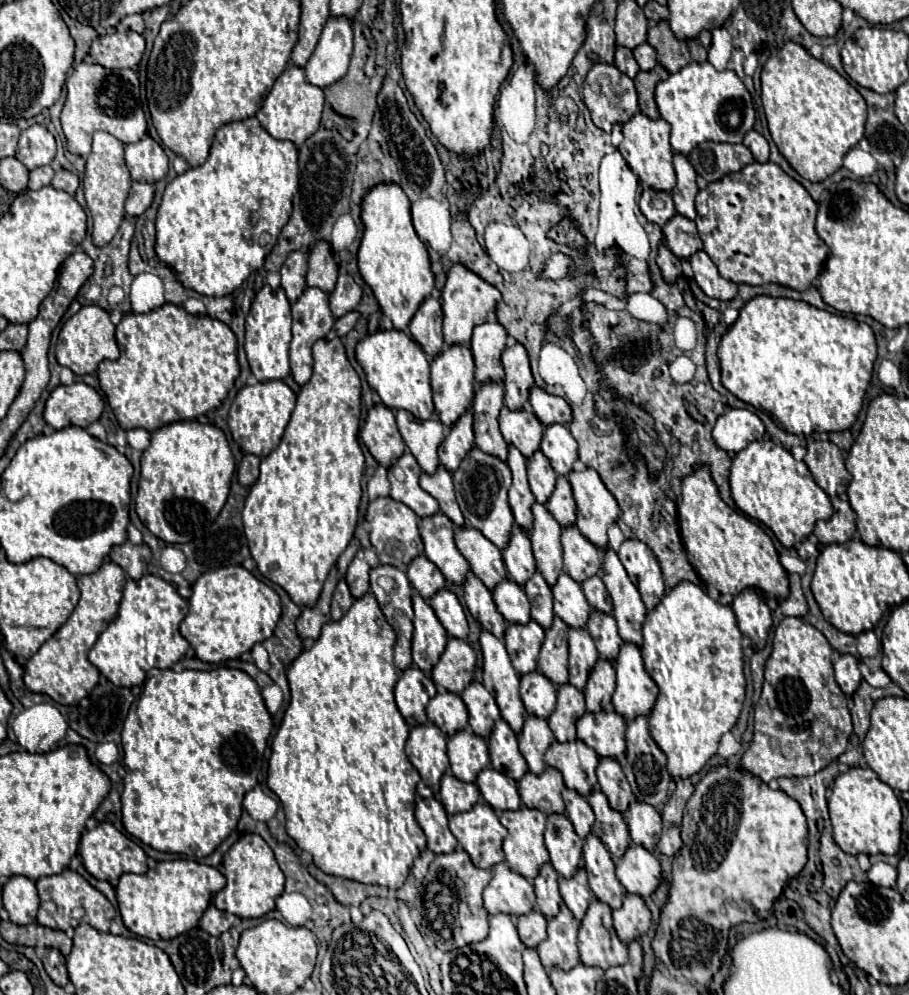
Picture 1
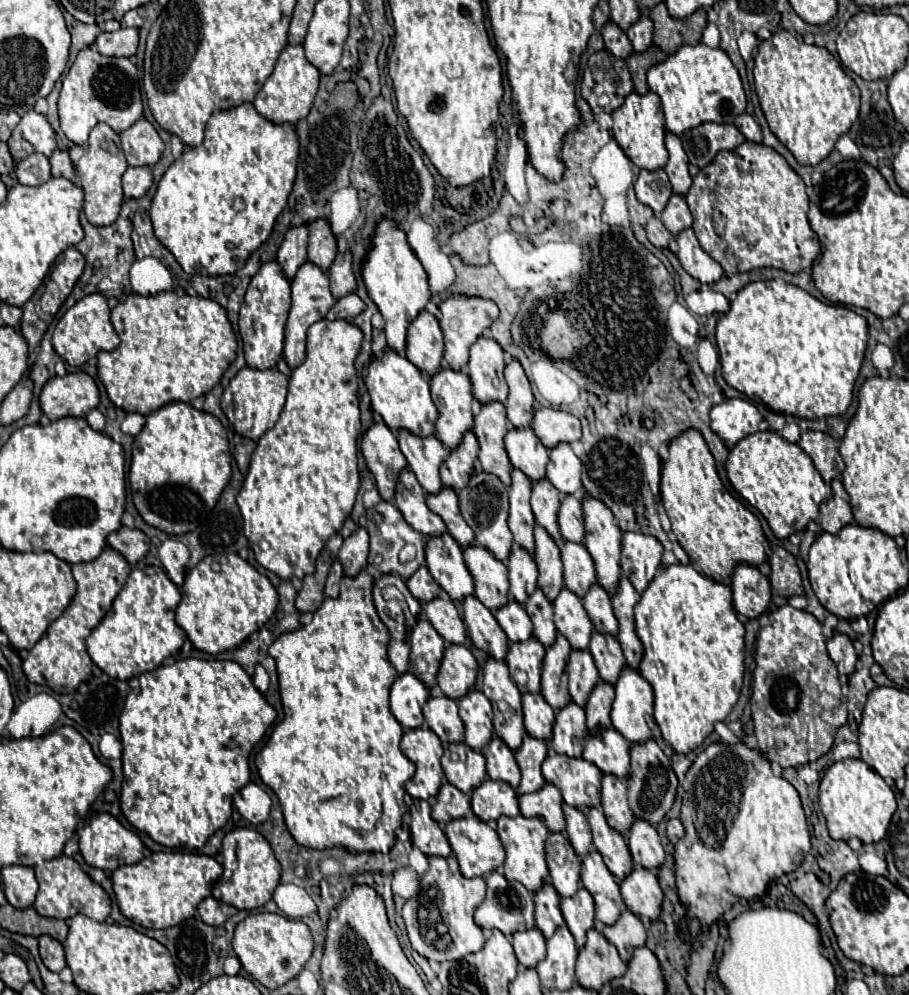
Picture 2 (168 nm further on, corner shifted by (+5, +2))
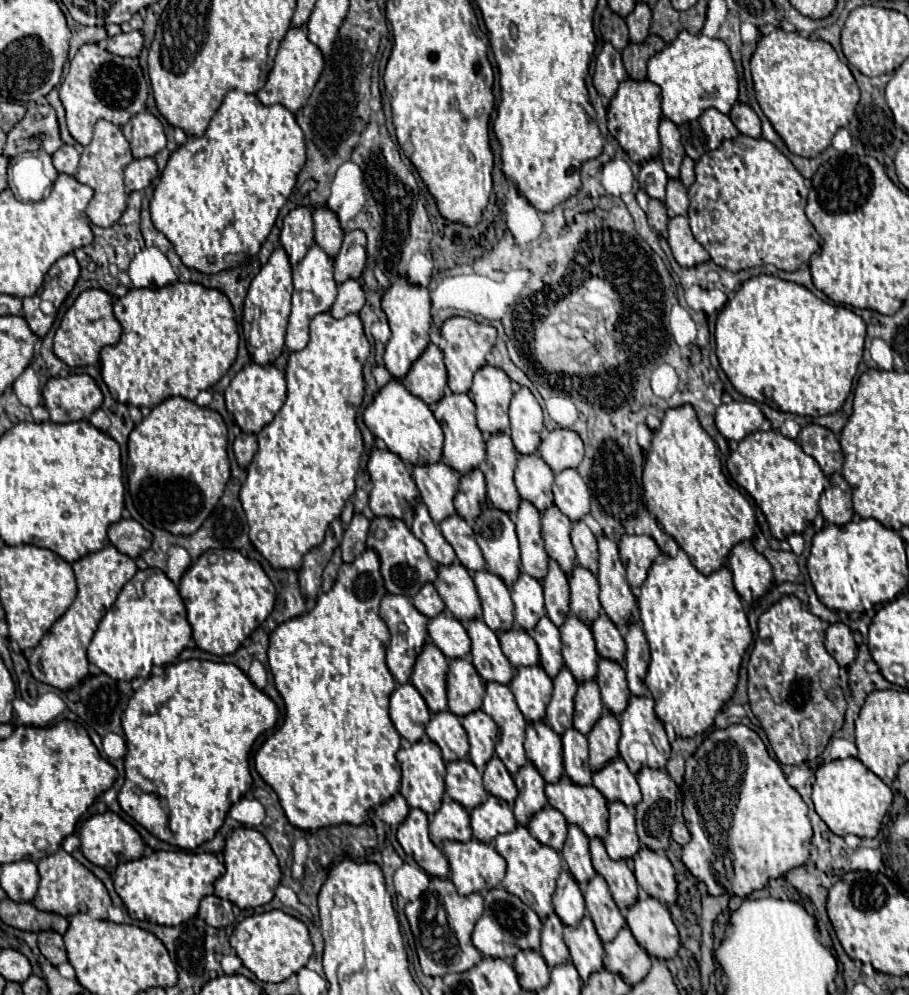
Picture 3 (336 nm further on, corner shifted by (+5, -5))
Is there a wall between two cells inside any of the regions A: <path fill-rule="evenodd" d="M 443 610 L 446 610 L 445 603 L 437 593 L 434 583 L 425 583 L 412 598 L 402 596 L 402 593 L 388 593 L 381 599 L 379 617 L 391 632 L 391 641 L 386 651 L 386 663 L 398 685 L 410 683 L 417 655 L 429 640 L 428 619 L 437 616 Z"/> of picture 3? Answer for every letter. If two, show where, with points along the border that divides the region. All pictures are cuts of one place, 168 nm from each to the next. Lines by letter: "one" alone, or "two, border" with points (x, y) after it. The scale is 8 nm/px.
A: two, border (411, 598), (411, 602), (428, 618)

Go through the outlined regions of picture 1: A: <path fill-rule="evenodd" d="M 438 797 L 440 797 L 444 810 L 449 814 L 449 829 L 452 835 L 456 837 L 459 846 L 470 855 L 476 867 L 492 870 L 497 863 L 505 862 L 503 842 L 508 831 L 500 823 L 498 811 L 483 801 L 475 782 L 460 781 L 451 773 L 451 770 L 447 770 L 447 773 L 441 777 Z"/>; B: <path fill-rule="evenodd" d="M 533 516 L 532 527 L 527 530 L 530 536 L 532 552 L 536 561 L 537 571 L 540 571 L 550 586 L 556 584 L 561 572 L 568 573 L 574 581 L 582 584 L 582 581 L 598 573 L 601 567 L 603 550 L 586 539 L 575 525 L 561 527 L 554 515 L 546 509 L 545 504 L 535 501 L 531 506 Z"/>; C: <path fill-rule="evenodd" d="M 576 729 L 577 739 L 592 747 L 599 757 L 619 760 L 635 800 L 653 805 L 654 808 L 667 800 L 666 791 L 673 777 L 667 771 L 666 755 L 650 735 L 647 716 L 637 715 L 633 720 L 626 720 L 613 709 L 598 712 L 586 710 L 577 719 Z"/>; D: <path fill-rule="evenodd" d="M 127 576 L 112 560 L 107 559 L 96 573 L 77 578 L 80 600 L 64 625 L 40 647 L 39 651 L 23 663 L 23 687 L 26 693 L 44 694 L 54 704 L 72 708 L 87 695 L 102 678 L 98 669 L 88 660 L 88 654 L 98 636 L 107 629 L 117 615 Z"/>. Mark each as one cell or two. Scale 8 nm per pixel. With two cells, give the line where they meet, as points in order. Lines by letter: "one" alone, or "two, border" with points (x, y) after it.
A: two, border (481, 799), (468, 810), (449, 814)
B: two, border (562, 527), (559, 540), (562, 548), (563, 571)
C: two, border (626, 720), (624, 731), (625, 753), (618, 759)
D: one

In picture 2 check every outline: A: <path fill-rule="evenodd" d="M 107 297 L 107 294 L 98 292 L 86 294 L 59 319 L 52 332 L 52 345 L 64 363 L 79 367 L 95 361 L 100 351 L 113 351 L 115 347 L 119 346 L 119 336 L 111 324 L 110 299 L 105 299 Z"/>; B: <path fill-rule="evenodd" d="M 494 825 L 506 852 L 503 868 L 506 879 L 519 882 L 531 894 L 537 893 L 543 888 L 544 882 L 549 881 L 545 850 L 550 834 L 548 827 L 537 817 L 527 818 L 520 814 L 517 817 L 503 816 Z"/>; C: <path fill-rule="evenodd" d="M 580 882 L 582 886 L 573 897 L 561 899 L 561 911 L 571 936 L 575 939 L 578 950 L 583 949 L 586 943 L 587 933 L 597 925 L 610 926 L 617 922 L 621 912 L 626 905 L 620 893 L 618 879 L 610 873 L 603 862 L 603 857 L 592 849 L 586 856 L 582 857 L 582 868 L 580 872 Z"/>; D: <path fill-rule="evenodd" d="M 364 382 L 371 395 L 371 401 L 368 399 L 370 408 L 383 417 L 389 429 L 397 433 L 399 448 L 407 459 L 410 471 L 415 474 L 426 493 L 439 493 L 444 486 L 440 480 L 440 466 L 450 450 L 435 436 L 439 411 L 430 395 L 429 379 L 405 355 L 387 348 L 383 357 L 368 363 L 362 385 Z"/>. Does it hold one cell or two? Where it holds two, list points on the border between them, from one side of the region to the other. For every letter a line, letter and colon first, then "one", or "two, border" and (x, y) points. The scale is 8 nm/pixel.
A: one
B: one
C: two, border (582, 885), (592, 897), (597, 924)
D: two, border (397, 433), (403, 429), (422, 437), (434, 436)

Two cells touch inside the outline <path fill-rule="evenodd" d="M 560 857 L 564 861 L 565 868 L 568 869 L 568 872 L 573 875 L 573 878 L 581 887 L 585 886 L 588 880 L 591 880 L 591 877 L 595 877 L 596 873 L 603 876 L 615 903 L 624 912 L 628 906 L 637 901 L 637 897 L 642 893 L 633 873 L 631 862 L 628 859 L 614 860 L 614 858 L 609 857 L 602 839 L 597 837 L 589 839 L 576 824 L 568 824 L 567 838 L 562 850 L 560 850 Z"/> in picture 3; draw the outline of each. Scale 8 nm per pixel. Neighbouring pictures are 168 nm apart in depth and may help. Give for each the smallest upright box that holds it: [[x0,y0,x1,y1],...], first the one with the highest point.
[[560,824,596,887],[589,838,642,912]]

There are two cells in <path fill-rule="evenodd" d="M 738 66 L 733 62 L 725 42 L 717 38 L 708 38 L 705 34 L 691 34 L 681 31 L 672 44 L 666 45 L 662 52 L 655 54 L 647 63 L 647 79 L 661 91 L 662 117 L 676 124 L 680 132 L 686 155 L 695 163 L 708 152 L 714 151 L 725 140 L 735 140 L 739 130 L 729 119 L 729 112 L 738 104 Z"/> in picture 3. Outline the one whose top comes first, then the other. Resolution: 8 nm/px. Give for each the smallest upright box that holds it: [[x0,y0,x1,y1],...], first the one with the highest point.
[[647,31,738,127],[678,108,740,163]]

